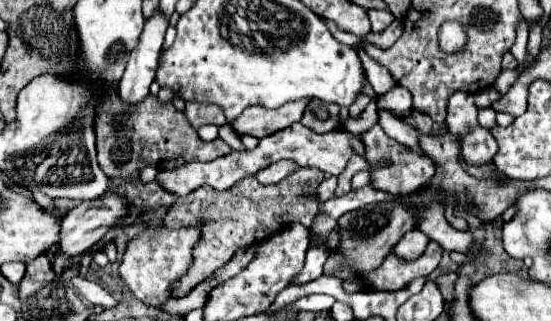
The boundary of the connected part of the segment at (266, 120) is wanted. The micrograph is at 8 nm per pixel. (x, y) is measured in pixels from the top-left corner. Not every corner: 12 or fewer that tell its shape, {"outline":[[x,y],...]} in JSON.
{"outline":[[307,99],[247,107],[231,129],[263,139],[299,121]]}

